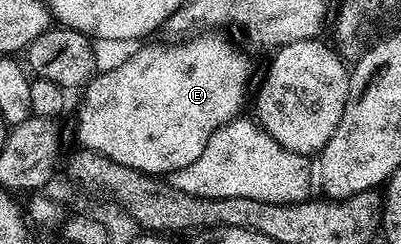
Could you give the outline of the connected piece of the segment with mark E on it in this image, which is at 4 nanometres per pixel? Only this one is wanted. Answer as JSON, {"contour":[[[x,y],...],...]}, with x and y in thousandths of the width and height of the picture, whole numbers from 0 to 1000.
{"contour":[[[494,156],[429,197],[354,197],[347,213],[327,221],[317,246],[297,254],[287,279],[267,295],[247,291],[234,324],[214,348],[202,381],[204,414],[195,426],[195,578],[202,602],[259,631],[259,648],[279,648],[279,664],[299,664],[299,680],[319,680],[329,697],[367,705],[372,721],[411,725],[416,713],[469,680],[499,648],[509,598],[519,598],[519,566],[539,549],[549,516],[586,488],[613,410],[613,340],[623,328],[623,262],[584,209],[574,205],[564,176],[544,156]]]}

